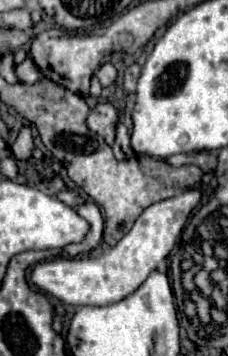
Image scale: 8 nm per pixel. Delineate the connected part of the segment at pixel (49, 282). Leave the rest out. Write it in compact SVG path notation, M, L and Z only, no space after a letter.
M188 189L176 197L150 205L136 219L134 227L106 255L84 259L58 257L52 261L38 263L32 269L34 285L66 305L112 305L116 301L122 301L124 297L132 295L152 271L156 271L160 261L168 257L190 213L200 203L200 197L202 193L198 189Z

